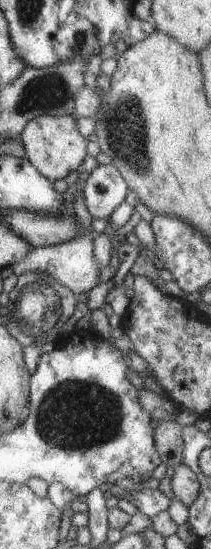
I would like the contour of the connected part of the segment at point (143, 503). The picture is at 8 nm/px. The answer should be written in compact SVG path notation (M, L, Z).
M111 484L110 492L118 499L126 498L137 506L137 510L146 514L151 519L156 514L168 510L171 501L160 491L160 489L142 488L142 490L132 491L123 490L118 485Z

